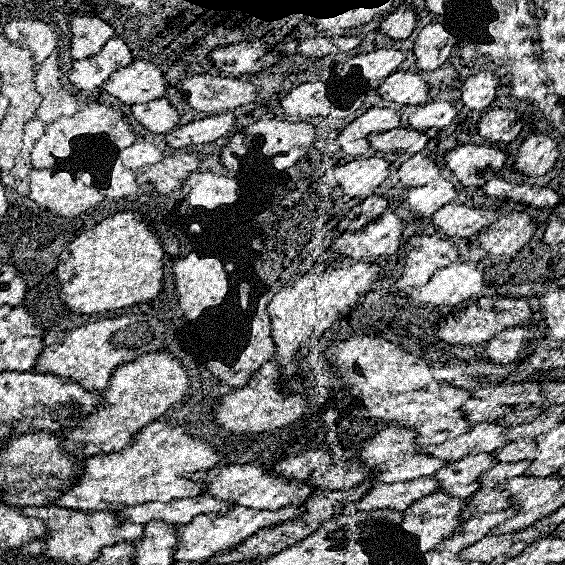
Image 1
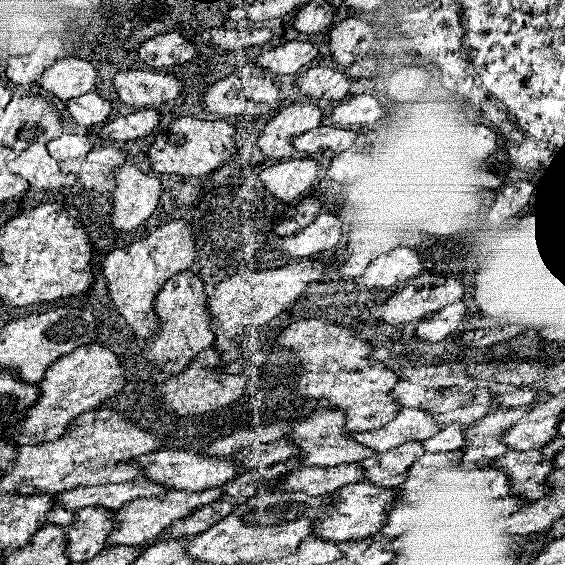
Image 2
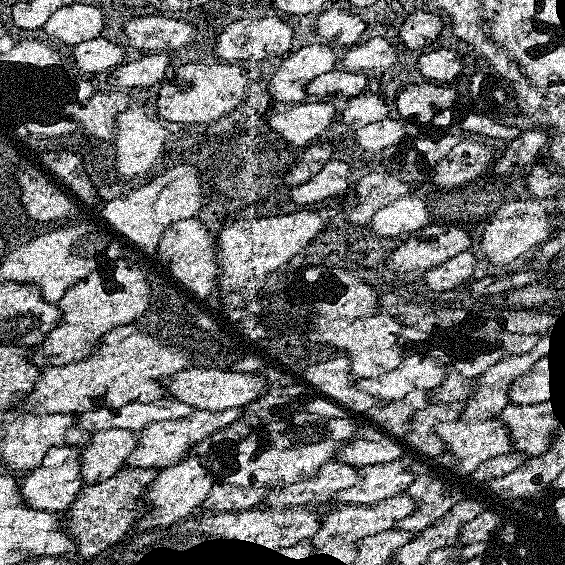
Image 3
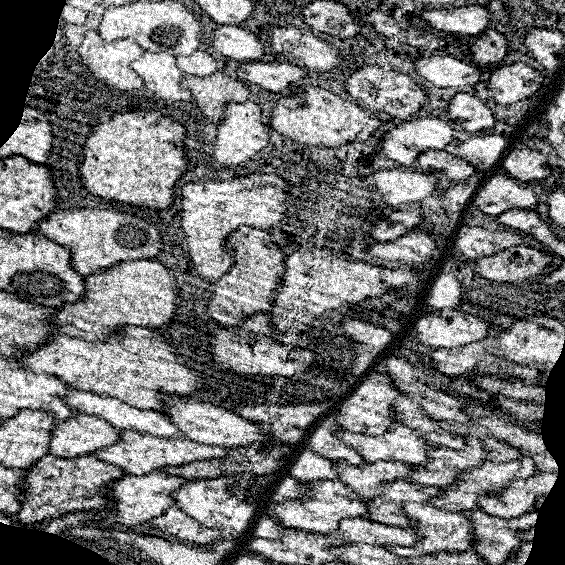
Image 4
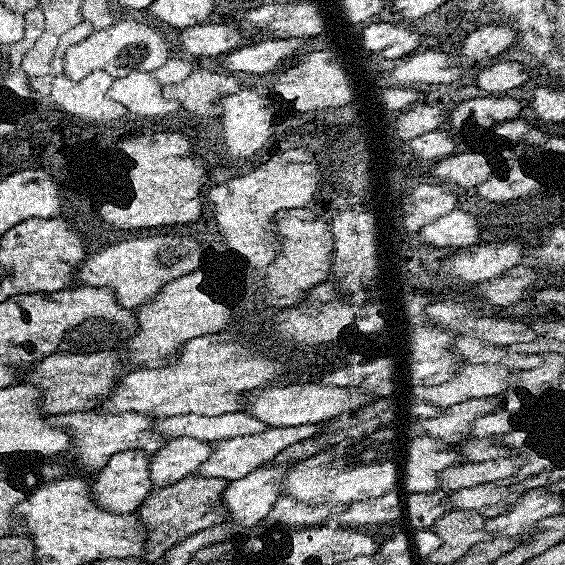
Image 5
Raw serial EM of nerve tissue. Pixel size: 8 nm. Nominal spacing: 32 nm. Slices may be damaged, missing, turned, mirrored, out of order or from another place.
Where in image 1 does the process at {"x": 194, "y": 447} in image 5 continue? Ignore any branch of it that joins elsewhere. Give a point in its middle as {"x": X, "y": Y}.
{"x": 152, "y": 555}

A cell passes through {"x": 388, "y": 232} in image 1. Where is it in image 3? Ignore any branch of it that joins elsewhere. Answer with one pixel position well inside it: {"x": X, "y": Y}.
{"x": 334, "y": 180}

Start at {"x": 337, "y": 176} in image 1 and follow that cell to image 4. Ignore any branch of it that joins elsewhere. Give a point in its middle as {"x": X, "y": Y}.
{"x": 400, "y": 186}

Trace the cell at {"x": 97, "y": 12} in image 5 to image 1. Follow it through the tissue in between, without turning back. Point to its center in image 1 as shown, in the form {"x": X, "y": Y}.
{"x": 57, "y": 101}

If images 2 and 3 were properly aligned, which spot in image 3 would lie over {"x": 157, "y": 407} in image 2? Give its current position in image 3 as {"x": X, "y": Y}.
{"x": 176, "y": 327}

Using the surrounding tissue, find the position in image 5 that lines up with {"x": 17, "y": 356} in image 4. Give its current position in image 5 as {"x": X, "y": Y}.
{"x": 90, "y": 407}

